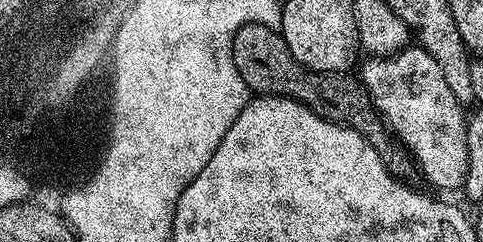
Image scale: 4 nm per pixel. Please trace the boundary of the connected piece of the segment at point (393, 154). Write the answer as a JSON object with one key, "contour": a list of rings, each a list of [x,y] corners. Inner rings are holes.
{"contour":[[[243,25],[236,31],[231,44],[231,54],[235,67],[241,75],[248,90],[252,94],[264,97],[288,97],[300,101],[307,109],[311,109],[321,119],[332,121],[338,125],[348,125],[357,130],[371,142],[373,148],[381,155],[392,175],[400,179],[413,169],[412,160],[393,141],[390,134],[374,108],[369,104],[364,90],[358,80],[350,81],[347,75],[338,73],[314,73],[307,69],[289,51],[282,32],[264,25]]]}

